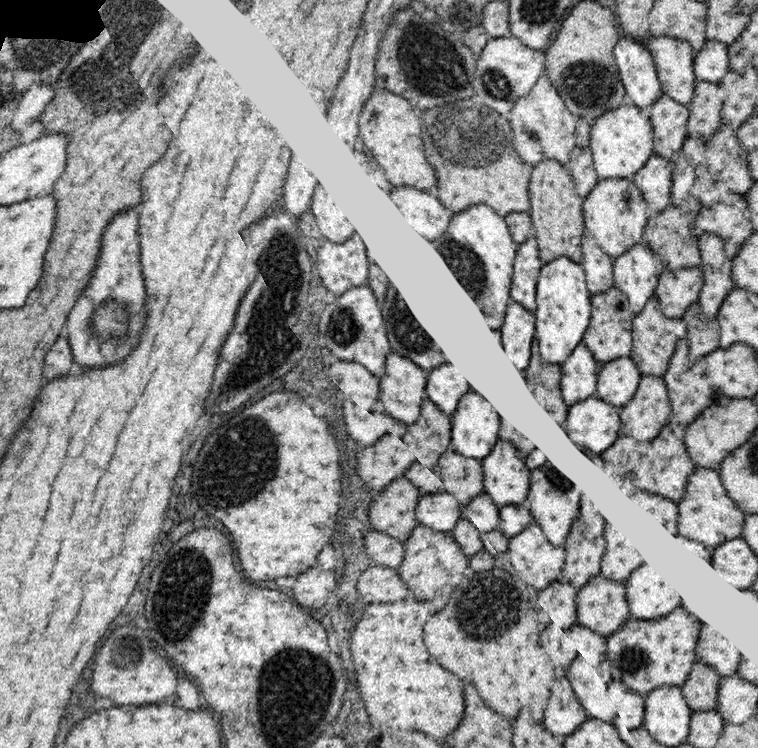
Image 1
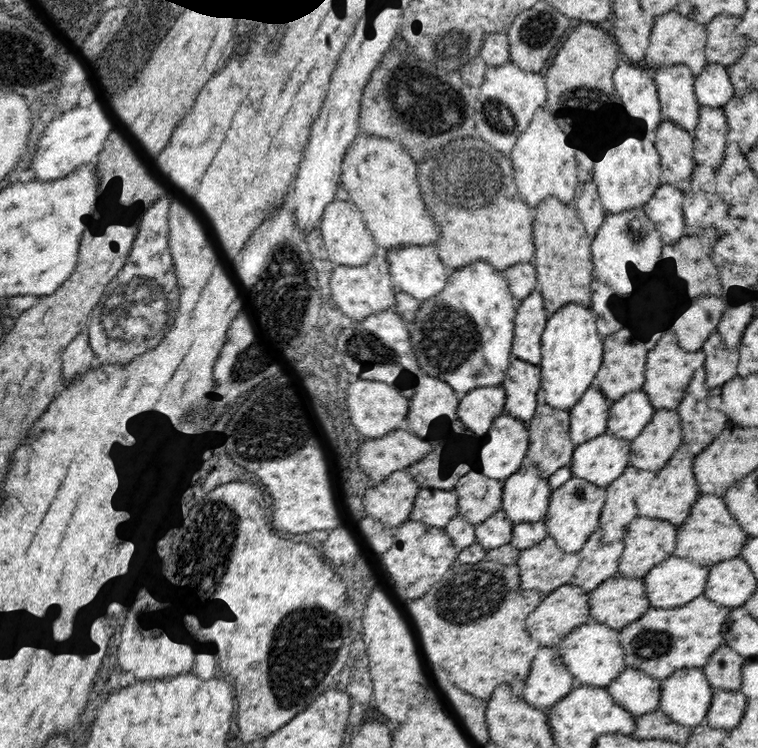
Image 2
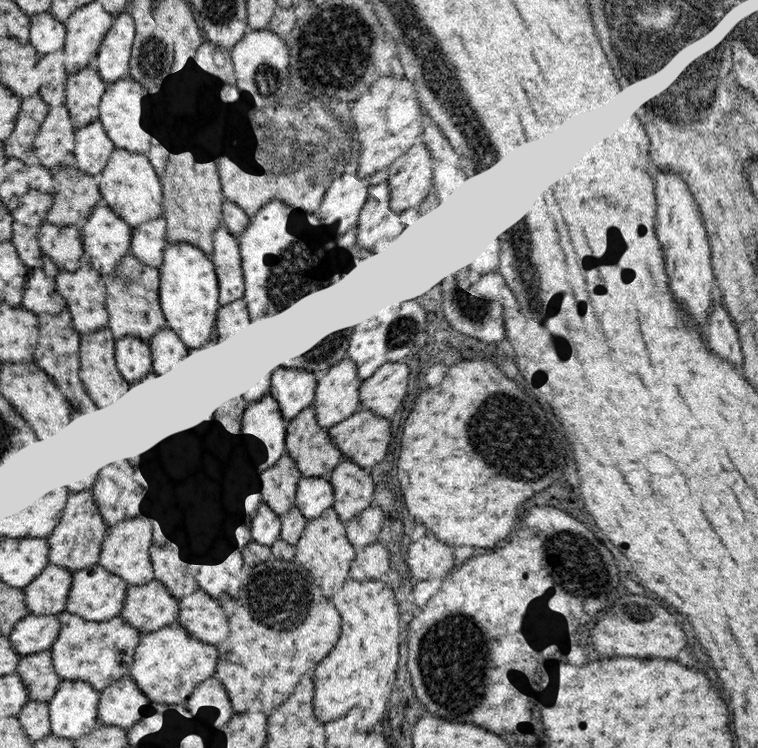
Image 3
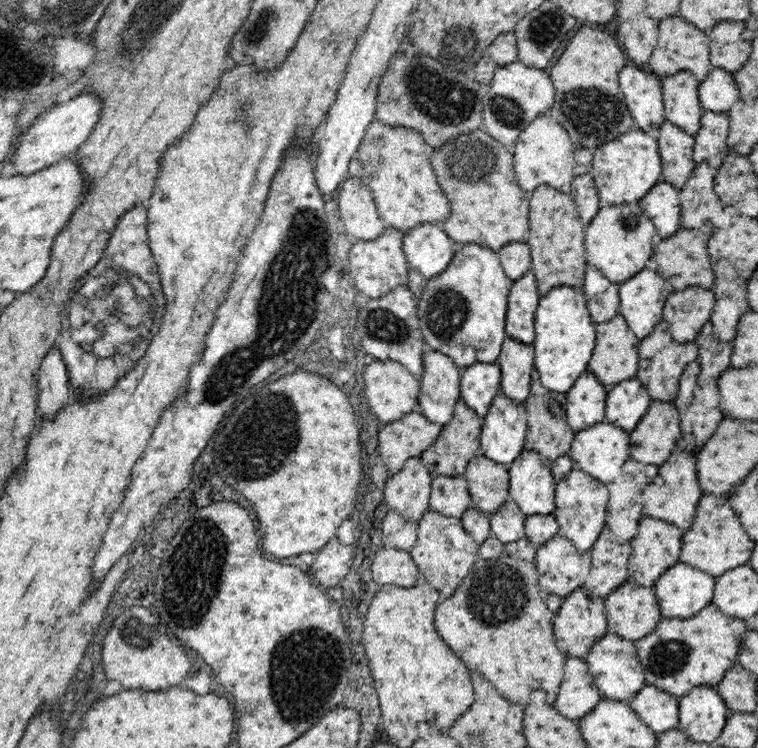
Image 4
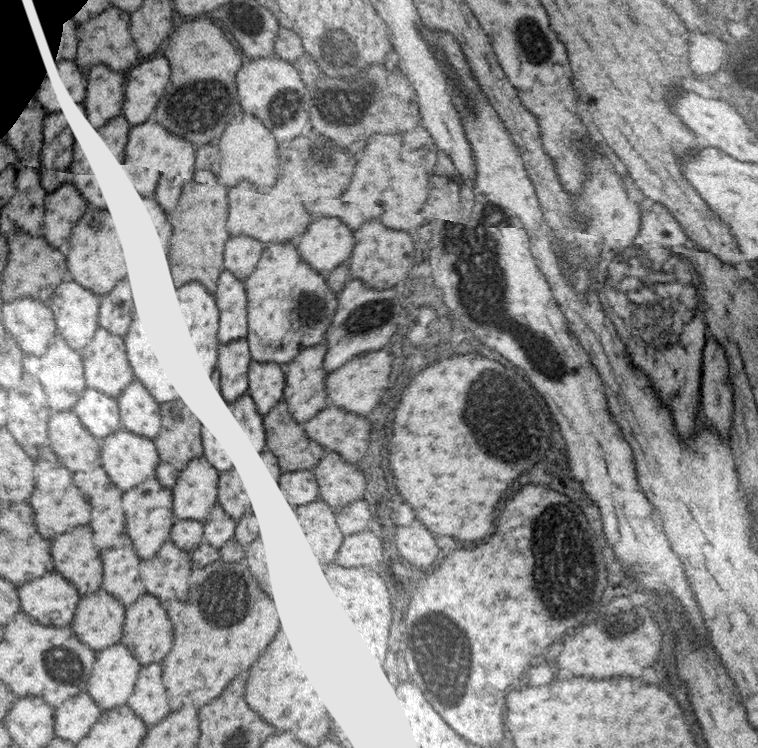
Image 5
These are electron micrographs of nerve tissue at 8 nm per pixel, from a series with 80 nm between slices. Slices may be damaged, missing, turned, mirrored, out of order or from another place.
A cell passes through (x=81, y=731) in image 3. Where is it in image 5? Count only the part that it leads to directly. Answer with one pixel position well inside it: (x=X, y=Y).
(x=30, y=725)

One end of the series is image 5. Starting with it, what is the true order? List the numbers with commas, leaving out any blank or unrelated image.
5, 4, 2, 1, 3

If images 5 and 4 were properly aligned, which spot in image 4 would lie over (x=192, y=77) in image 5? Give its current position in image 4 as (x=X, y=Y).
(x=600, y=88)

